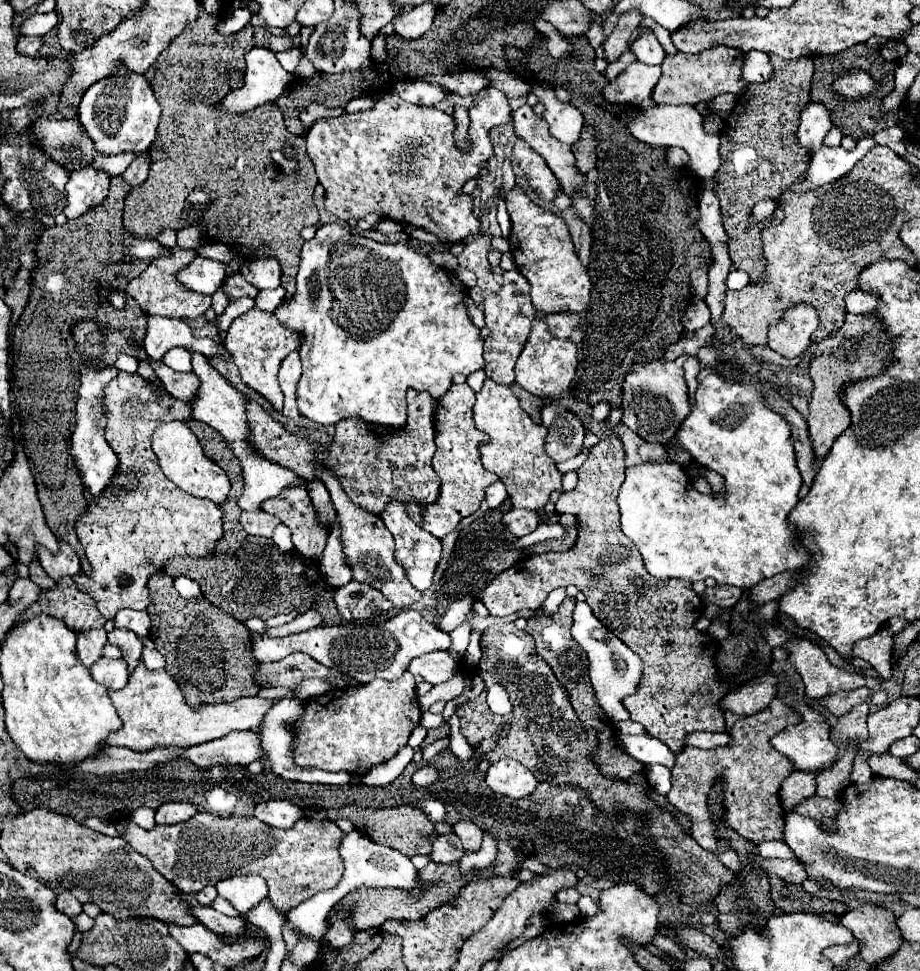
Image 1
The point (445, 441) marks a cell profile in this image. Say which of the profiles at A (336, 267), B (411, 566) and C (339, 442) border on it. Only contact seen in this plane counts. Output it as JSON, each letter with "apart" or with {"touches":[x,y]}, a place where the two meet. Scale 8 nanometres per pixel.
{"A":{"touches":[445,392]},"B":{"touches":[430,533]},"C":{"touches":[433,456]}}

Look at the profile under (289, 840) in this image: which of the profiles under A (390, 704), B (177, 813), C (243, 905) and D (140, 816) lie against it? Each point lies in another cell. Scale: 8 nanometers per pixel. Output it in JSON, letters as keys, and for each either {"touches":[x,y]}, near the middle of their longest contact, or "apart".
{"A":"apart","B":{"touches":[177,822]},"C":{"touches":[247,874]},"D":{"touches":[140,825]}}

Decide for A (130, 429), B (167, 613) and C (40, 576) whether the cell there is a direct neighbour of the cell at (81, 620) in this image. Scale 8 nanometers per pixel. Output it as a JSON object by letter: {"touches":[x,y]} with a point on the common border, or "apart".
{"A":{"touches":[90,596]},"B":"apart","C":{"touches":[53,587]}}

